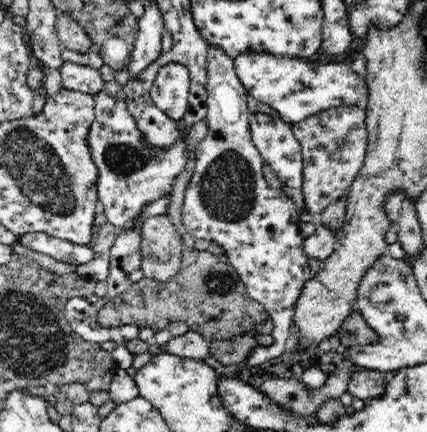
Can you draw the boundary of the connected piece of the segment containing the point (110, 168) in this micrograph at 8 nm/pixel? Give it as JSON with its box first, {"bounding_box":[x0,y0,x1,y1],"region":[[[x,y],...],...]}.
{"bounding_box":[89,90,196,229],"region":[[[103,90],[93,97],[95,119],[90,127],[89,143],[99,171],[99,202],[109,222],[121,229],[131,223],[147,204],[170,195],[177,176],[196,158],[194,151],[187,150],[183,134],[179,136],[178,144],[166,151],[147,148],[124,100],[117,100]]]}

